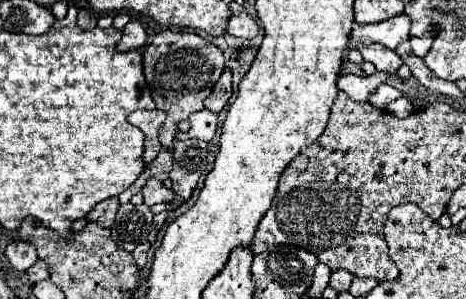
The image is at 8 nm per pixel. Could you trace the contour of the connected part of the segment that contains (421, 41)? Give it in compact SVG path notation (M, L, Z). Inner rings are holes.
M428 31L424 37L410 37L412 53L414 53L416 57L424 57L424 55L430 51L432 41L434 41L434 37L432 37L432 35L434 35L434 33L432 33L432 31Z

